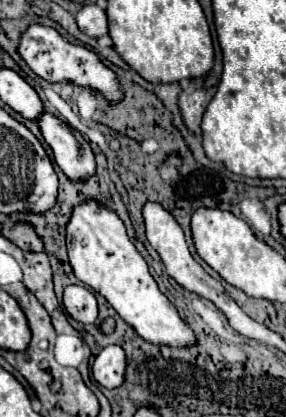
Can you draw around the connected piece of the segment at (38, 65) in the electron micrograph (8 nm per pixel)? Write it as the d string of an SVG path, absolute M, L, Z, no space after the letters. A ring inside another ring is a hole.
M30 24L26 28L26 32L22 32L20 36L20 44L18 44L18 54L22 56L22 60L28 64L28 68L44 78L46 82L72 82L76 86L84 86L84 88L92 88L96 92L100 92L100 96L108 102L108 104L118 104L124 98L124 92L120 90L118 78L116 74L88 48L78 46L78 44L70 44L66 42L54 28L44 26L44 24Z

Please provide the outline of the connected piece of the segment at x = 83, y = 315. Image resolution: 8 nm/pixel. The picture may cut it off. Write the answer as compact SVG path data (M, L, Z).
M66 286L66 290L64 290L64 308L74 320L78 320L82 324L90 324L98 318L96 298L84 286Z

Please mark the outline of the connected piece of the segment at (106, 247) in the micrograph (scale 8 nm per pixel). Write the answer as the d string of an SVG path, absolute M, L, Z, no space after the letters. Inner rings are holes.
M96 200L76 206L72 220L68 222L66 246L76 278L102 294L142 340L170 348L188 348L198 344L194 330L178 316L178 310L160 292L156 280L148 272L146 260L130 242L122 220L112 210L100 206Z

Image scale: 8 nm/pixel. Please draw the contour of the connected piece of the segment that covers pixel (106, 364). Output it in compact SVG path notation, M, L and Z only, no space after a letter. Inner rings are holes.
M120 354L120 360L94 360L94 364L92 364L92 376L104 388L118 388L124 382L124 372L126 372L124 354Z

